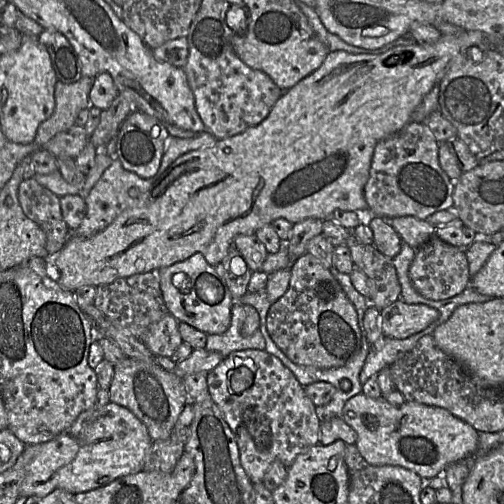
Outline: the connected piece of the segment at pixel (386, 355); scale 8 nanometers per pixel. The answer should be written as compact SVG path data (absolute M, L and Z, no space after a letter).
M437 321L405 339L381 338L367 355L360 372L360 383L364 384L371 377L377 376L382 369L389 367L402 354L412 350L421 337L432 335L436 326Z

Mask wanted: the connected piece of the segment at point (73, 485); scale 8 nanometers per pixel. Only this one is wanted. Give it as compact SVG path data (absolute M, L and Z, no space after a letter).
M109 402L104 406L93 406L82 412L73 424L53 440L40 444L27 444L33 449L33 459L20 488L25 497L44 497L55 489L62 489L73 495L105 486L115 479L143 470L153 440L144 423L129 409Z

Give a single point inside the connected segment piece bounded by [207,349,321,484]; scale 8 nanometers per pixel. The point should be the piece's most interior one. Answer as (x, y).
(274, 419)

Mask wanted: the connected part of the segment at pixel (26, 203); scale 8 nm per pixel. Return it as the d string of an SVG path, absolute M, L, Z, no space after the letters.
M31 177L20 183L18 199L24 214L44 231L49 258L54 257L68 242L72 231L64 221L60 197Z

